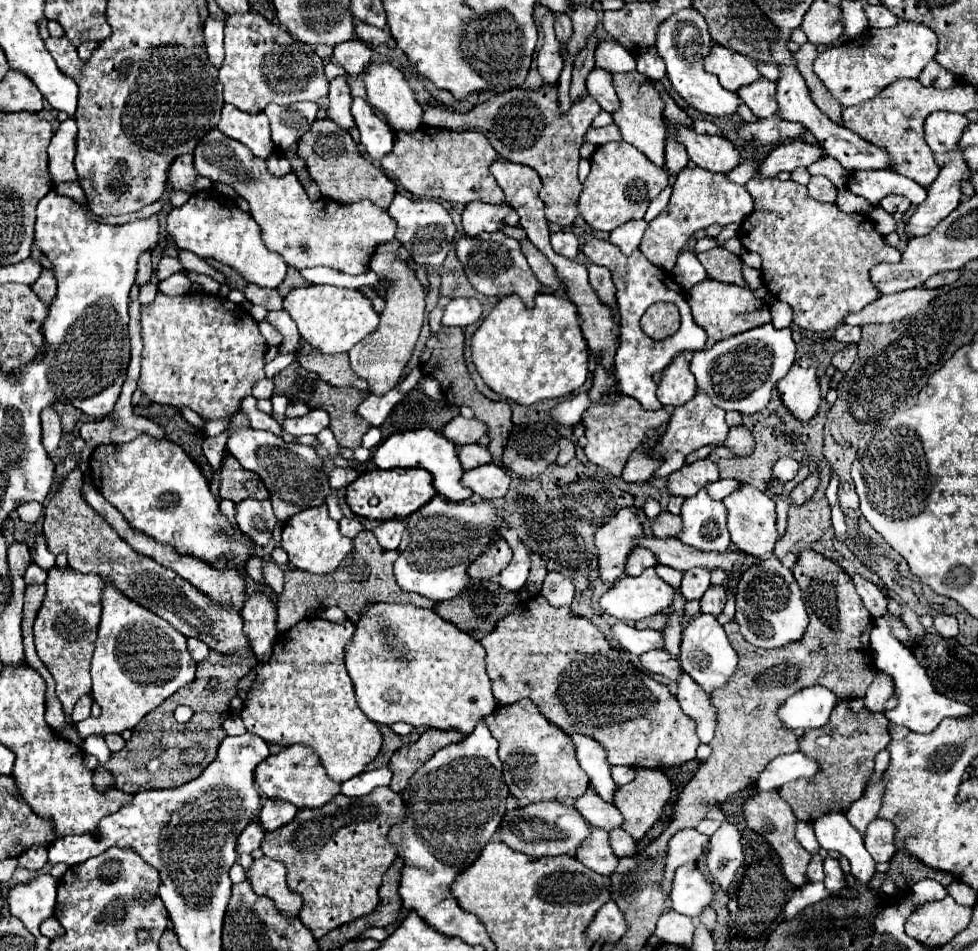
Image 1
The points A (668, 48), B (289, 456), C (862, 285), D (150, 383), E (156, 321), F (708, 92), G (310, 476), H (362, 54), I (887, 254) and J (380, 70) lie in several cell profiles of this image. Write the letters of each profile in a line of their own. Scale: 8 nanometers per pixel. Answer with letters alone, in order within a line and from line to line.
A F
B G
C I
D E
H
J

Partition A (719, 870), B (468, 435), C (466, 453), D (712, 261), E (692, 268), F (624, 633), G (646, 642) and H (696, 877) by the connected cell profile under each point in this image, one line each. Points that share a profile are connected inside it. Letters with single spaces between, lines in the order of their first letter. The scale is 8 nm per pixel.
A
B
C
D
E
F G
H

